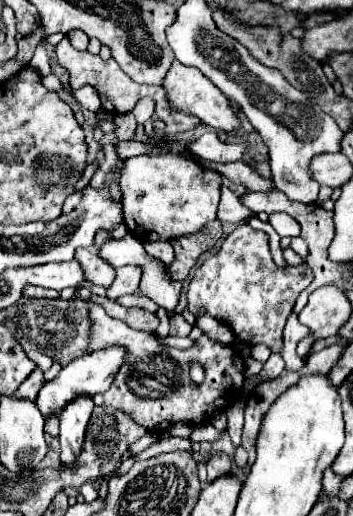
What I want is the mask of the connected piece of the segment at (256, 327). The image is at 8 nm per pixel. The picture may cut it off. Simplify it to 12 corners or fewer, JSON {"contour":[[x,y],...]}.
{"contour":[[240,223],[196,269],[192,313],[280,353],[310,281],[276,267],[268,235]]}

